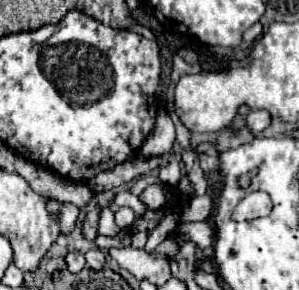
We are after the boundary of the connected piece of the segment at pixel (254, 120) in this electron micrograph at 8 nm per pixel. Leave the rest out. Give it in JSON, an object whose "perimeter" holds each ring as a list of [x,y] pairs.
{"perimeter":[[[251,111],[247,115],[247,123],[245,125],[247,125],[247,129],[251,133],[259,133],[259,131],[267,129],[269,123],[271,123],[271,115],[267,111]]]}

